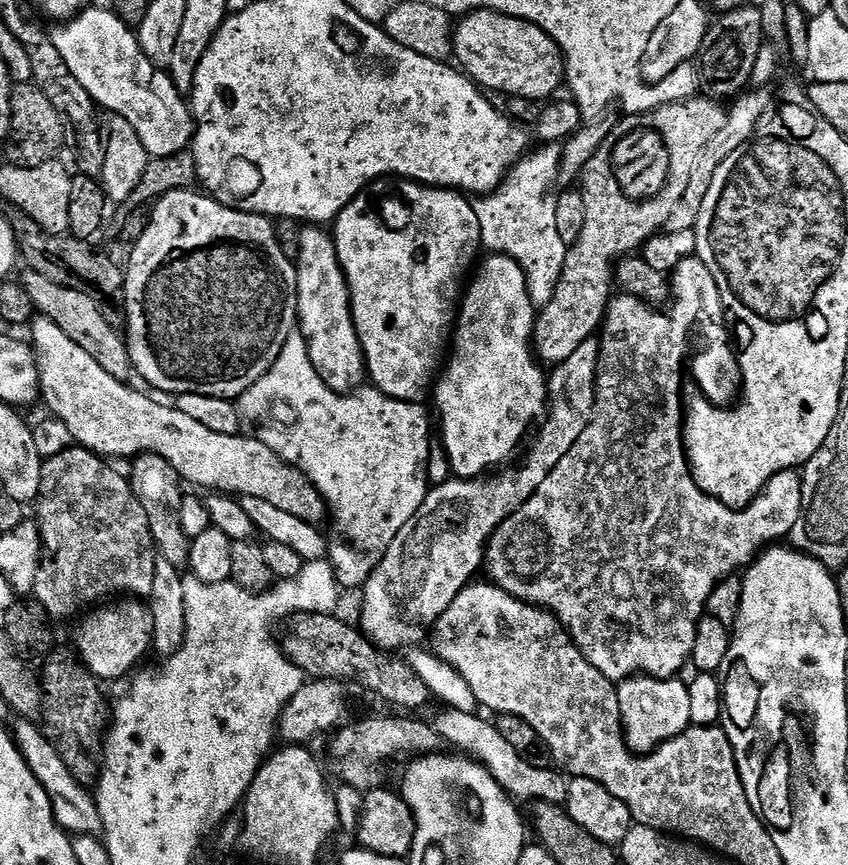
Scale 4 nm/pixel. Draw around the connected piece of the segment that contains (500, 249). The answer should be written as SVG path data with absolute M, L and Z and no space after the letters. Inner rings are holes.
M546 144L535 150L529 151L527 155L512 165L509 173L501 182L495 192L481 195L475 201L476 213L478 214L478 226L480 227L480 242L487 251L492 254L509 256L522 266L528 283L528 293L532 303L537 309L546 307L554 298L554 290L564 273L564 263L569 245L562 242L562 234L558 234L558 222L554 218L556 213L556 196L552 187L558 184L560 177L559 147L554 144Z

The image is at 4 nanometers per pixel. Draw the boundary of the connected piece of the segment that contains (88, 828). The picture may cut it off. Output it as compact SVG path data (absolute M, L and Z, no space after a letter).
M20 718L15 722L17 723L16 732L14 728L16 748L22 754L26 766L30 766L34 778L38 778L42 790L46 790L52 812L56 815L56 821L60 823L61 828L76 836L100 836L104 830L104 823L93 793L85 785L77 782L75 774L69 770L66 762L62 762L54 746L44 737L43 731L32 725L35 723L31 719Z

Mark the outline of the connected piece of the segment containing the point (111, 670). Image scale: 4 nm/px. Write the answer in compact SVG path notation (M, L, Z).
M139 599L113 601L93 609L84 618L76 638L76 652L84 667L98 680L116 680L124 675L127 677L138 666L137 662L151 649L151 609Z

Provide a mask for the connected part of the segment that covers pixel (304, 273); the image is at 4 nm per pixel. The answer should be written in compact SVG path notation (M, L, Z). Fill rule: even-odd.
M323 227L305 229L300 236L300 253L294 256L298 278L298 332L308 344L310 362L314 370L318 370L322 382L336 392L348 394L359 389L359 384L366 380L364 351L352 321L348 283L338 262L335 239L329 233L327 236Z

